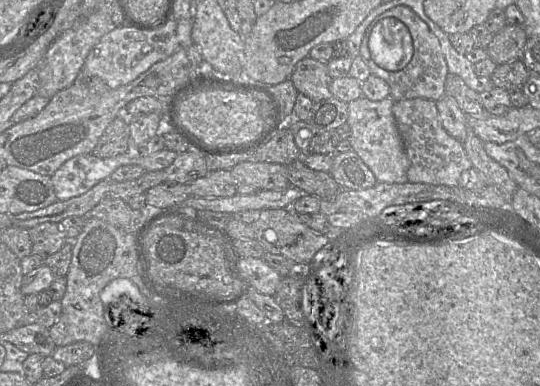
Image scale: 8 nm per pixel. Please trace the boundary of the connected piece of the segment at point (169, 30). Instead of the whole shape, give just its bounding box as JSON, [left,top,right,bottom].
[81,18,193,89]

